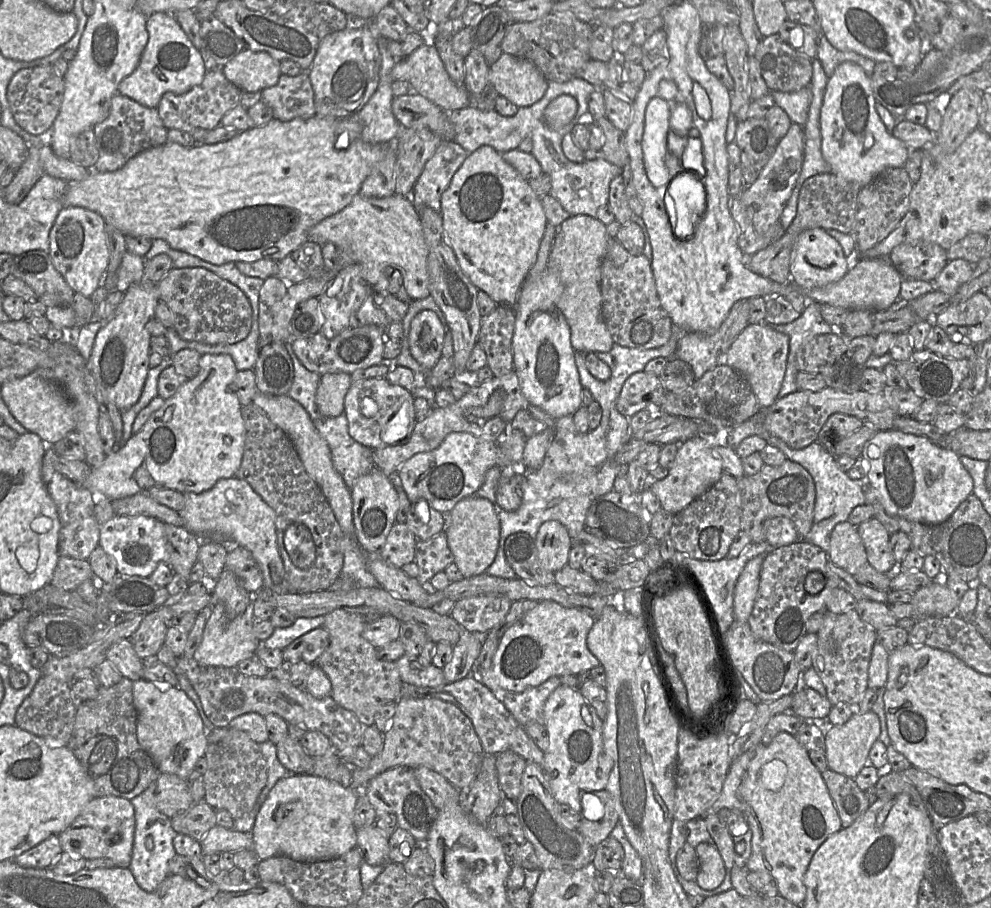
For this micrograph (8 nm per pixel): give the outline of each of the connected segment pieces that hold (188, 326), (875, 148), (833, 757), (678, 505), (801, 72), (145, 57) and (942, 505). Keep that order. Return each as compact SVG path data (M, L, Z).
M202 267L172 268L158 283L160 301L166 303L173 315L173 327L186 341L209 345L234 344L244 340L252 326L252 307L248 297L236 285Z
M841 63L828 78L820 114L822 155L834 174L860 187L888 168L904 168L910 150L887 130L875 104L870 77L856 63Z
M872 710L854 713L842 725L828 725L826 758L829 768L855 779L866 766L870 750L880 734L880 718Z
M696 436L678 448L667 476L662 480L650 482L648 488L659 498L661 508L675 515L712 487L723 473L722 462L713 451L713 445L707 439Z
M778 33L764 37L754 57L770 91L790 93L810 85L812 59L793 49Z
M164 12L147 16L148 42L134 72L118 86L118 93L139 104L157 108L166 92L183 94L202 83L207 72L200 51L192 44L175 18Z
M895 428L879 430L865 443L861 457L867 465L866 484L878 491L885 511L892 516L925 524L940 524L973 493L973 479L960 461L960 456L941 442L925 436L904 433Z

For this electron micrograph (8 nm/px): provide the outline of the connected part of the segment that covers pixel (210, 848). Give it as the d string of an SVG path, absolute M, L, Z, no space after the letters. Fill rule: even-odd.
M221 826L212 827L199 842L203 855L223 853L238 850L253 851L253 838L251 833L242 833Z

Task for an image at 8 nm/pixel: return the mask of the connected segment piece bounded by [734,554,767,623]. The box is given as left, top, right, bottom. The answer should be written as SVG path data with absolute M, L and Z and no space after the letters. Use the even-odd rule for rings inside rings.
M767 554L752 558L744 567L734 589L734 620L747 623L757 597L760 572Z

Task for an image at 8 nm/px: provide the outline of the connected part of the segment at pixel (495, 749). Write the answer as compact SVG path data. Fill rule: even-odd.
M477 673L461 680L445 683L439 687L417 687L403 683L400 697L415 699L440 699L456 705L472 722L474 730L480 739L485 754L497 755L508 749L522 756L527 762L542 765L544 751L542 751L525 732L514 716L500 700L500 694L495 694L479 681Z

